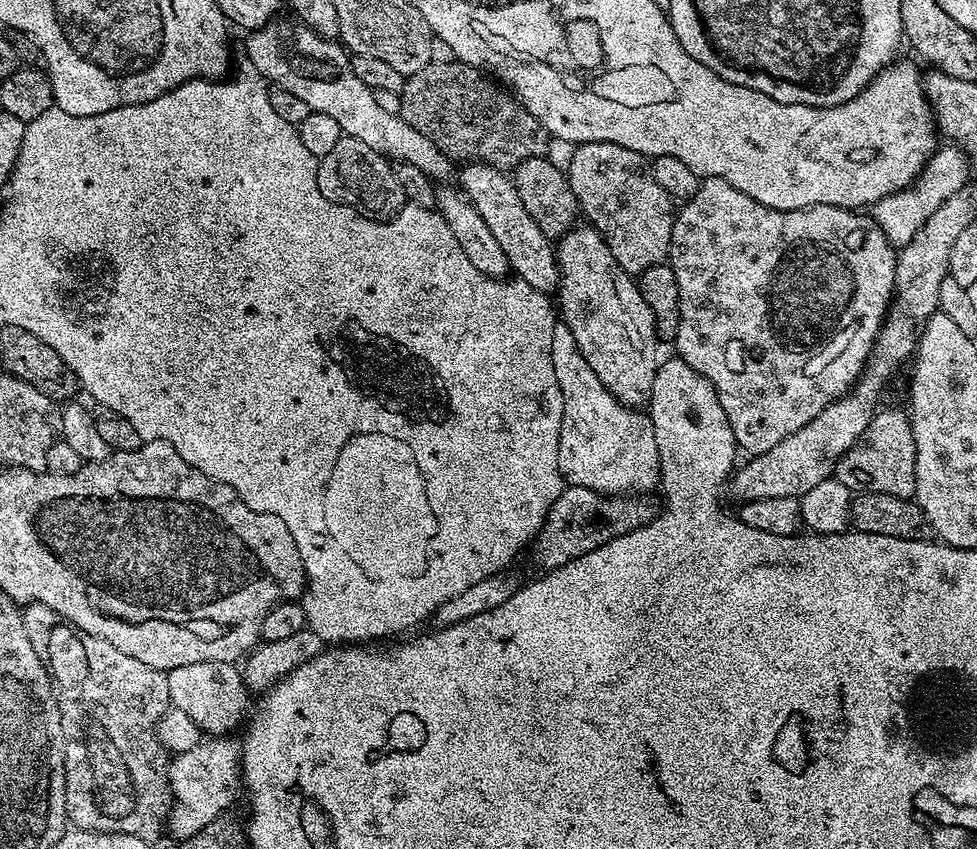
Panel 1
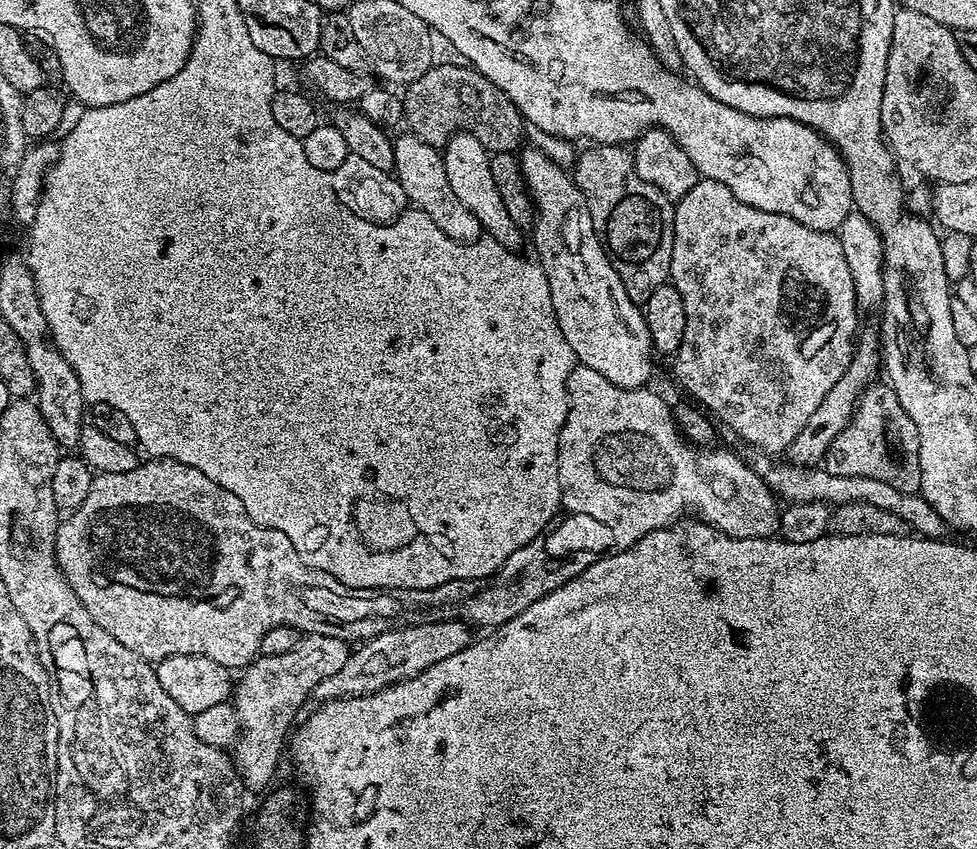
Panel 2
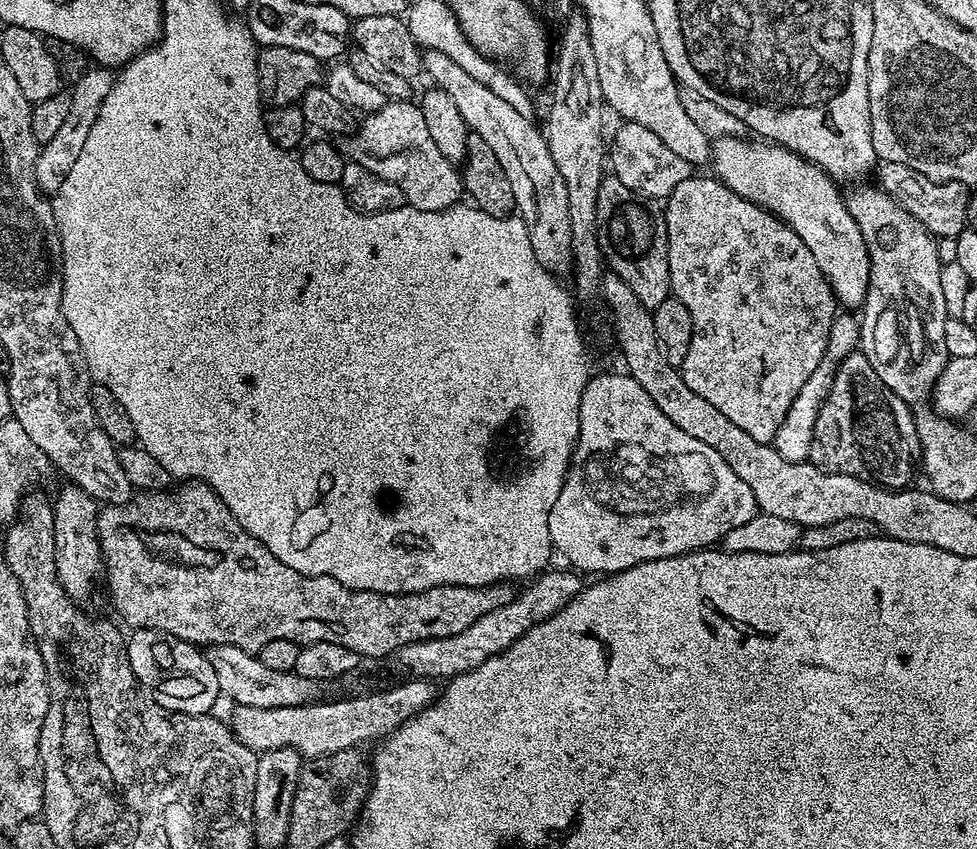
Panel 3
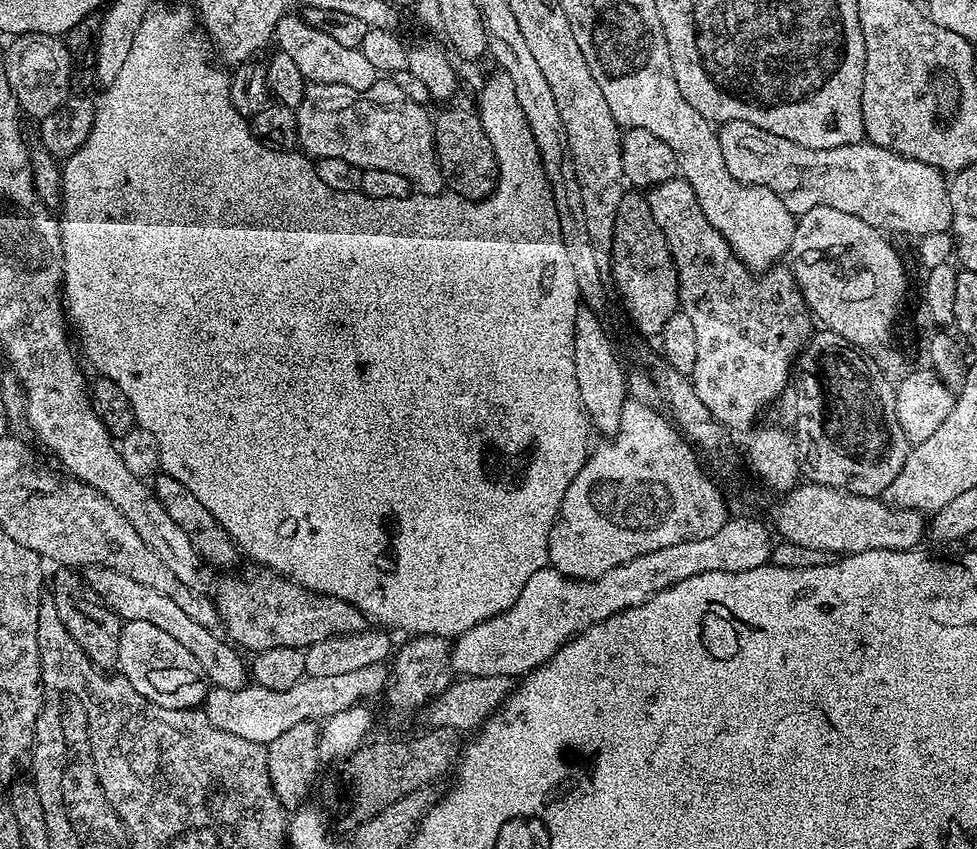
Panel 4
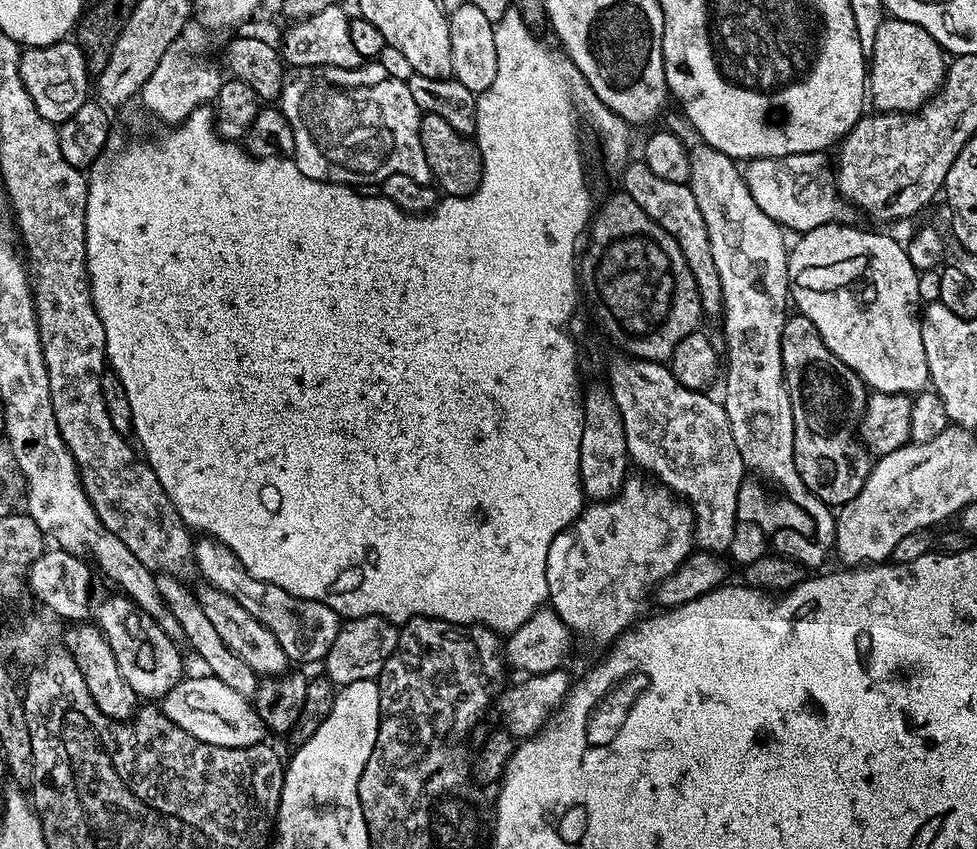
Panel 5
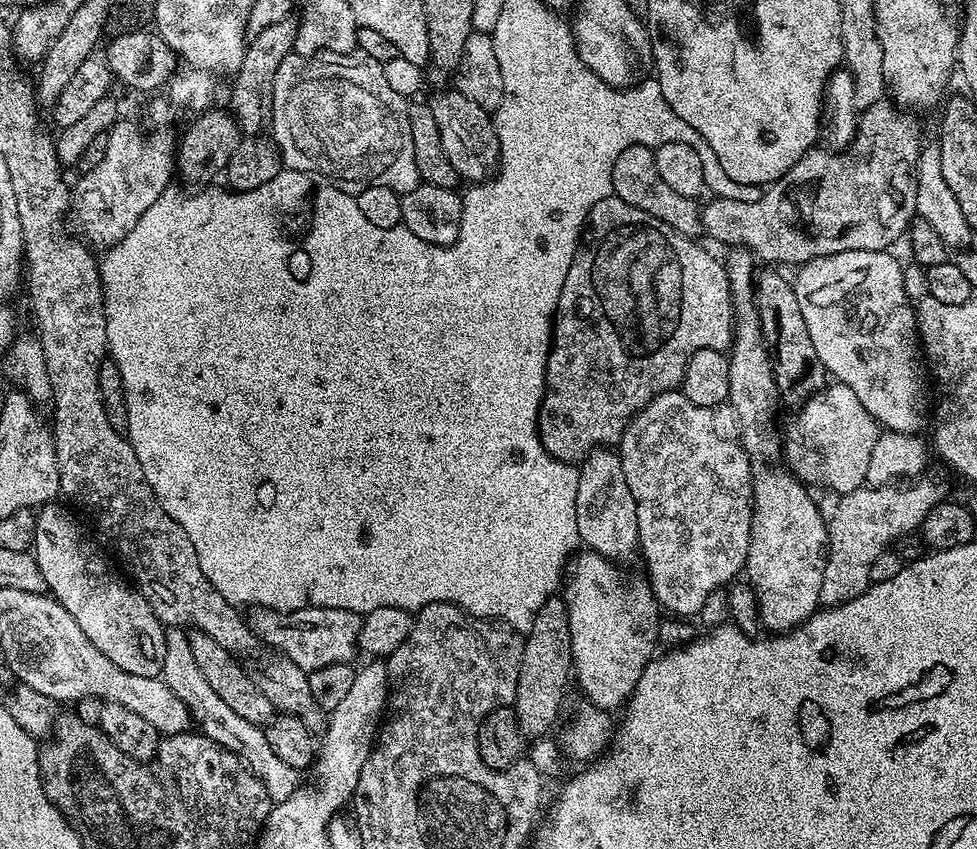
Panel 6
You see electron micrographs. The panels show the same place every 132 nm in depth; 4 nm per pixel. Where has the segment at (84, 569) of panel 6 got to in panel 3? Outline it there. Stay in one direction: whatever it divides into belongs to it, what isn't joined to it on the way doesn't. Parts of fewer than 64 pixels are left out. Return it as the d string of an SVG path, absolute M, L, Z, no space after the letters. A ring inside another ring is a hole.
M137 628L127 637L130 666L136 675L136 683L154 697L156 703L171 712L203 716L211 713L216 700L221 699L218 678L207 655L197 645L187 644L165 632L153 628Z

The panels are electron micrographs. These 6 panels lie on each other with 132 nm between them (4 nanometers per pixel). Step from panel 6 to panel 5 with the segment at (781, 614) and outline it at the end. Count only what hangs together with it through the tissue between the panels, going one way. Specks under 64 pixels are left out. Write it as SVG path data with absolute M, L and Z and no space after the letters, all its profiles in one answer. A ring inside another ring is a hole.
M697 142L691 145L688 153L690 160L690 174L688 175L688 189L694 194L694 202L698 202L698 210L702 210L702 222L706 222L706 234L710 238L710 254L714 254L714 266L718 266L718 278L722 286L722 302L724 307L722 309L722 321L724 320L724 344L728 347L728 356L726 352L726 371L722 376L722 384L724 380L724 396L722 395L722 403L726 410L726 418L730 418L730 434L734 434L734 446L738 446L738 454L742 454L742 462L745 469L751 470L752 468L757 477L763 478L769 485L777 484L782 491L785 492L787 499L802 509L812 519L812 532L816 540L811 540L813 537L808 534L793 535L793 534L780 534L775 537L774 548L775 551L783 557L797 562L805 569L811 570L816 568L824 559L827 558L828 552L833 551L834 542L830 534L835 533L836 530L836 517L833 509L829 505L824 504L818 497L816 497L806 485L802 482L802 478L796 469L794 462L794 414L790 406L790 394L788 387L784 385L784 367L782 366L782 326L786 319L786 313L790 308L790 293L788 291L788 254L789 249L784 248L784 236L786 236L785 229L774 222L774 218L770 218L766 214L762 214L762 210L758 210L758 206L754 202L754 198L750 194L750 190L744 185L744 177L741 169L738 167L737 161L731 160L726 154L722 154L718 150L714 150L706 143Z

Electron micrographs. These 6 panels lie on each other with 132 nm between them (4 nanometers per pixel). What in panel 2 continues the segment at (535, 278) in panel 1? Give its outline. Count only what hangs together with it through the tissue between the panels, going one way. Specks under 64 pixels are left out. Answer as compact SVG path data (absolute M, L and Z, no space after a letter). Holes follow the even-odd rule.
M456 132L444 143L442 149L446 178L455 196L470 209L470 214L478 218L483 235L490 240L496 240L502 246L513 250L519 249L522 230L506 212L506 205L502 202L502 194L498 194L498 185L494 183L494 174L490 174L492 157L488 149L474 138L469 132Z

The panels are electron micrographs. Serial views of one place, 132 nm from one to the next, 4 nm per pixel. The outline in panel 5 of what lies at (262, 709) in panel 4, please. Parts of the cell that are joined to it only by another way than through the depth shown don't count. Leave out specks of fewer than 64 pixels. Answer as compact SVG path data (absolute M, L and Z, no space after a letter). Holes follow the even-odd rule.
M203 675L181 678L162 697L162 710L166 718L182 726L182 730L198 738L198 742L206 742L210 746L245 748L261 743L265 739L266 729L262 718L258 718L253 701L238 694L238 690L230 690L230 686L216 676Z

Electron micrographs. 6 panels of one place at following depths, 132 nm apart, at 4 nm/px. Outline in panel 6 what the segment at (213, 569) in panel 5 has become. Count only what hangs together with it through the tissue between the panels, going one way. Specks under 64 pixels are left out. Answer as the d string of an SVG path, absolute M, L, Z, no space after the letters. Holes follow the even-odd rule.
M309 605L296 612L260 610L257 616L248 616L246 623L256 635L257 641L266 643L279 655L304 672L313 672L324 666L347 663L357 653L357 636L361 630L361 613L344 610L339 605Z

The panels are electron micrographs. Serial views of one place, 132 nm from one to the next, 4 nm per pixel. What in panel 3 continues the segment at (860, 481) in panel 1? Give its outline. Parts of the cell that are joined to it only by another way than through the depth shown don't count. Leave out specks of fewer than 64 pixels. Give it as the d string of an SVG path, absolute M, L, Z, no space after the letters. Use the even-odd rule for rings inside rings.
M859 350L850 353L838 366L836 377L834 378L834 386L830 386L830 394L826 398L826 402L822 404L822 410L818 412L818 423L814 426L814 442L810 446L808 460L816 468L822 469L823 472L837 472L847 476L857 476L871 484L878 484L882 488L891 488L893 490L903 490L909 487L915 481L912 479L915 478L916 472L918 476L918 469L922 464L922 449L913 409L902 398L898 398L898 394L894 394L894 390L890 390L886 386L886 382L882 382L882 378L878 378L878 374L874 374L874 366L870 366L870 362L866 359L864 353Z

